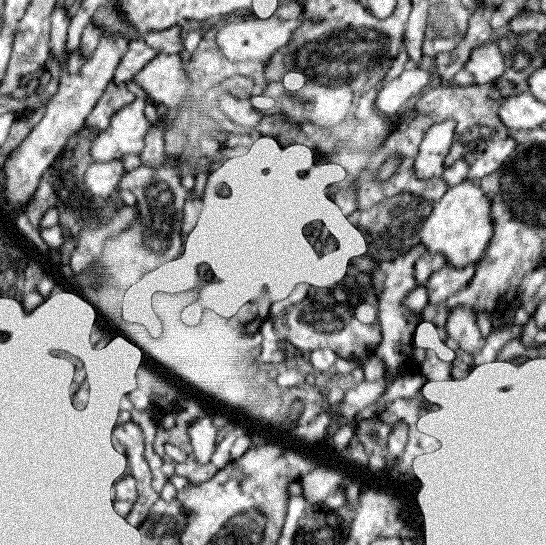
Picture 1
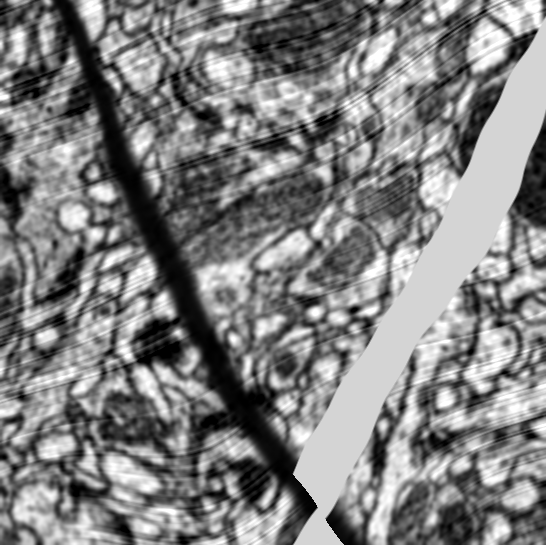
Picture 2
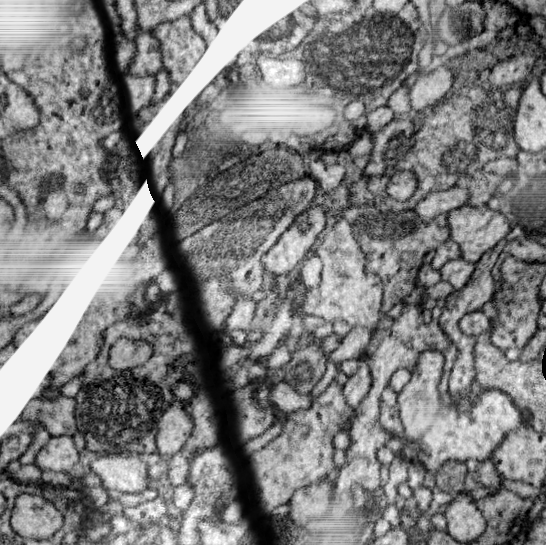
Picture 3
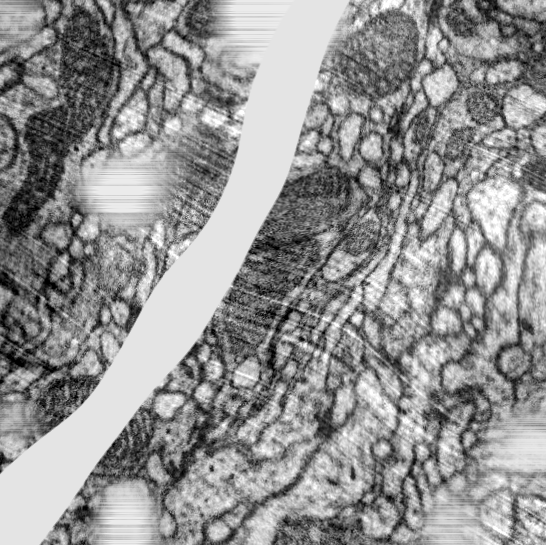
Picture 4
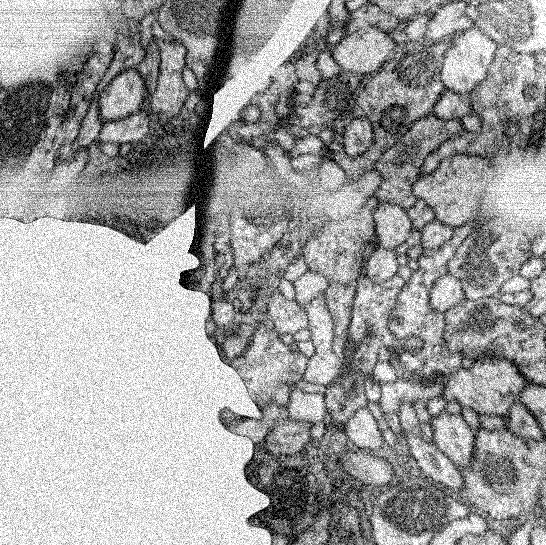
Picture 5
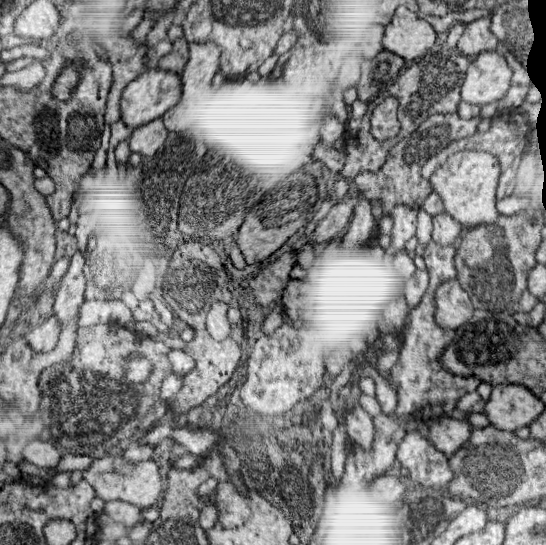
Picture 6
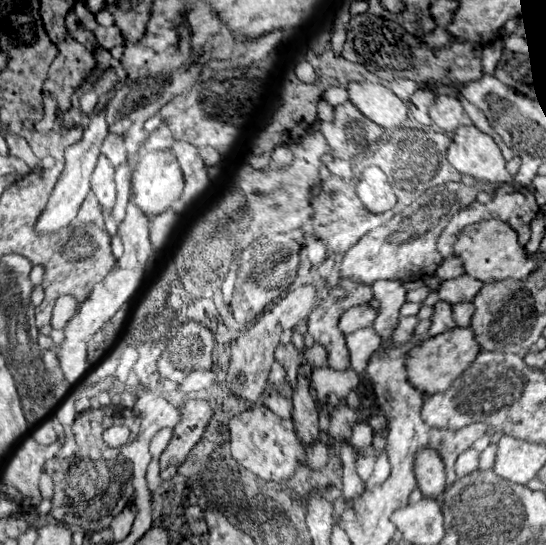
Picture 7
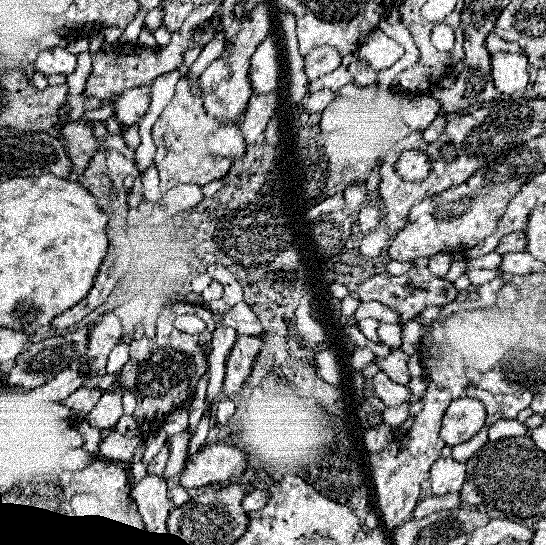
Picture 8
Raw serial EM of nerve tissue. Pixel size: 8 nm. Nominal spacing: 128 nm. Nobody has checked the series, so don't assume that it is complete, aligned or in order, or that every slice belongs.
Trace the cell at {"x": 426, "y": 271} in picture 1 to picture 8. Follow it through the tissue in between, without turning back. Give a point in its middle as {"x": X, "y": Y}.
{"x": 514, "y": 242}

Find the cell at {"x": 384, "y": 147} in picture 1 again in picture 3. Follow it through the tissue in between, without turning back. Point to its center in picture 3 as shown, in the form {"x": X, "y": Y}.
{"x": 475, "y": 125}

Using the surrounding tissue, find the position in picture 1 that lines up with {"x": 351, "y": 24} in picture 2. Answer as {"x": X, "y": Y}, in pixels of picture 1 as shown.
{"x": 390, "y": 55}

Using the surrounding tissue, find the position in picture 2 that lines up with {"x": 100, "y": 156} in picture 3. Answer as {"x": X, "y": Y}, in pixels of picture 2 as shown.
{"x": 104, "y": 174}

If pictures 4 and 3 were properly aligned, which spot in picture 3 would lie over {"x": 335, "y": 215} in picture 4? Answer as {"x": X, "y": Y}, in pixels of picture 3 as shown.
{"x": 280, "y": 190}

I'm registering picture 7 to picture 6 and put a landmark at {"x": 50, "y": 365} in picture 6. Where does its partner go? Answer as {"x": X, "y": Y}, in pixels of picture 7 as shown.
{"x": 49, "y": 457}

